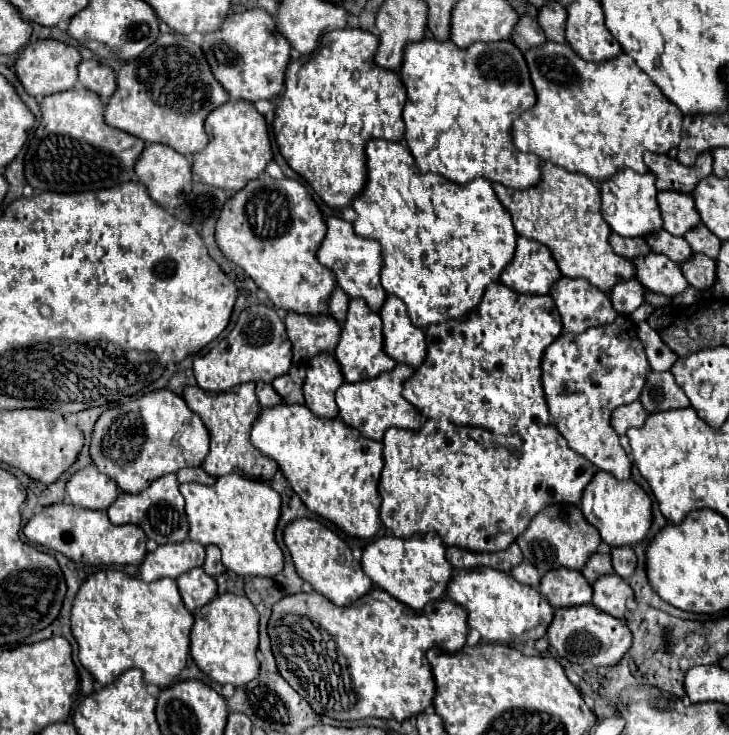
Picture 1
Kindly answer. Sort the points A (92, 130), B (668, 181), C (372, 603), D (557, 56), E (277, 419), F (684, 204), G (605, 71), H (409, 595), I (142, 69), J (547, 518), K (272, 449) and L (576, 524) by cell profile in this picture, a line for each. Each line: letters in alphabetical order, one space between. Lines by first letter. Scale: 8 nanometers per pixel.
A
B
C
D G
E K
F
H
I
J L

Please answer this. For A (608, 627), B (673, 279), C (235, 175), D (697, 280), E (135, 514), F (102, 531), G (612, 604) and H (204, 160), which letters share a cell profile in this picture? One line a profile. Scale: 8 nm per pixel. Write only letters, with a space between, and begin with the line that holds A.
A
B
C H
D
E
F
G

